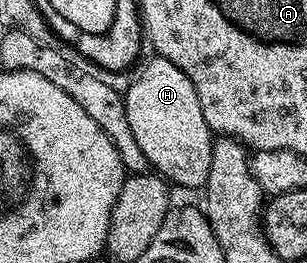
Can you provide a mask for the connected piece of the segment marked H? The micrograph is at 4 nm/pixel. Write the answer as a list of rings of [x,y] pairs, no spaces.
[[[157,55],[151,58],[137,70],[138,78],[124,89],[132,135],[140,143],[140,151],[144,151],[146,164],[153,172],[165,177],[171,186],[201,190],[208,179],[215,138],[204,119],[204,111],[200,111],[196,87],[168,59]]]

